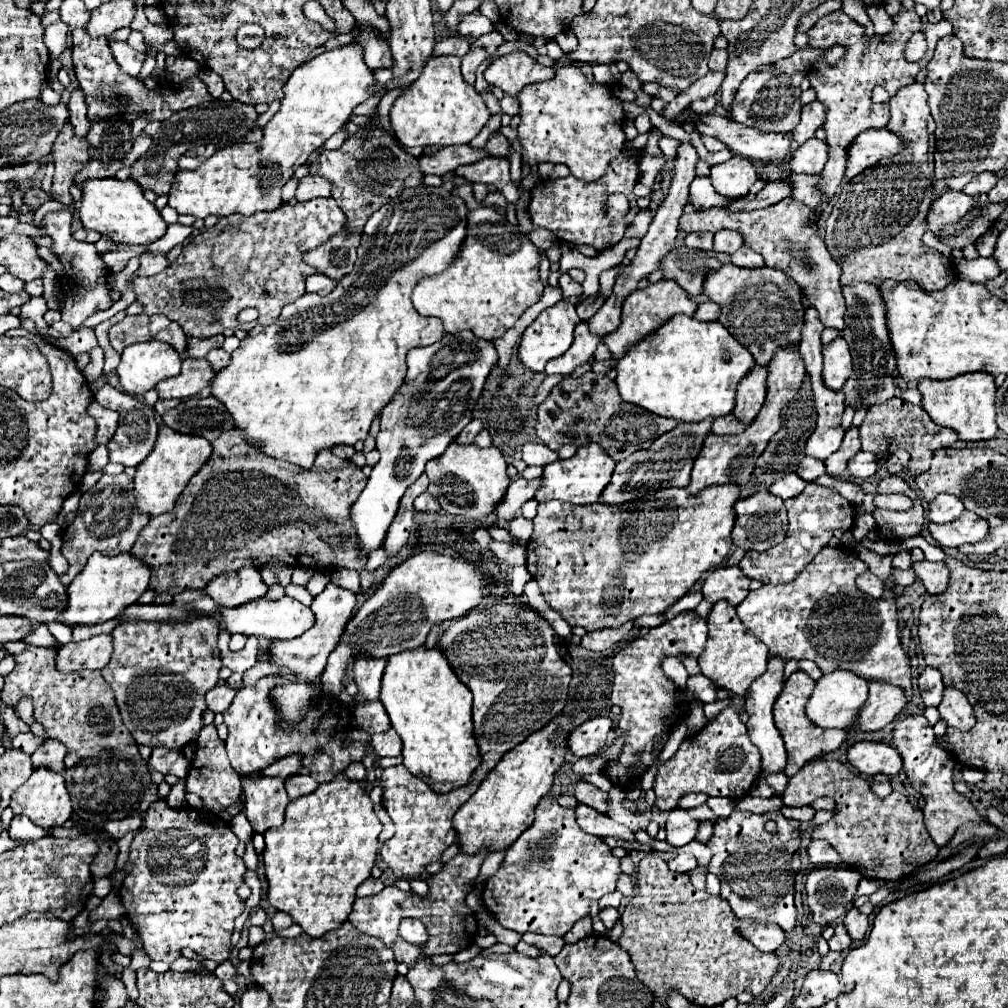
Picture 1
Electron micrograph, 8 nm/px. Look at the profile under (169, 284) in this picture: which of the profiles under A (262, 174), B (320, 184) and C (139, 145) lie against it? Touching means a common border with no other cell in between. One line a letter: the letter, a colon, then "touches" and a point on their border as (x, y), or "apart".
A: touches (252, 214)
B: touches (314, 198)
C: apart

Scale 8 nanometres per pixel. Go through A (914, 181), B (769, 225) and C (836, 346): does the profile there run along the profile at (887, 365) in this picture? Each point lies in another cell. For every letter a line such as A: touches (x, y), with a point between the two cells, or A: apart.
A: touches (861, 281)
B: touches (845, 309)
C: touches (851, 360)

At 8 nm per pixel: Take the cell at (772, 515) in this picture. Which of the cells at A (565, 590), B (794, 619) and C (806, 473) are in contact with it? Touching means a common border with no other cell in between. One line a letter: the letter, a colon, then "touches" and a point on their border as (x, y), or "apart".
A: touches (734, 520)
B: apart
C: apart

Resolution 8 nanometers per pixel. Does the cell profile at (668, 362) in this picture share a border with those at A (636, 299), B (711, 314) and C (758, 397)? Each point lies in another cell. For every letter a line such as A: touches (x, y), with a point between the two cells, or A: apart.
A: touches (652, 332)
B: touches (703, 321)
C: touches (737, 387)

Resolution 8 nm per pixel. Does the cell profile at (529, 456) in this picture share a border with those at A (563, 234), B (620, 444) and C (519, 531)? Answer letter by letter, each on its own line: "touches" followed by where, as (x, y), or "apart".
A: apart
B: touches (547, 446)
C: apart

